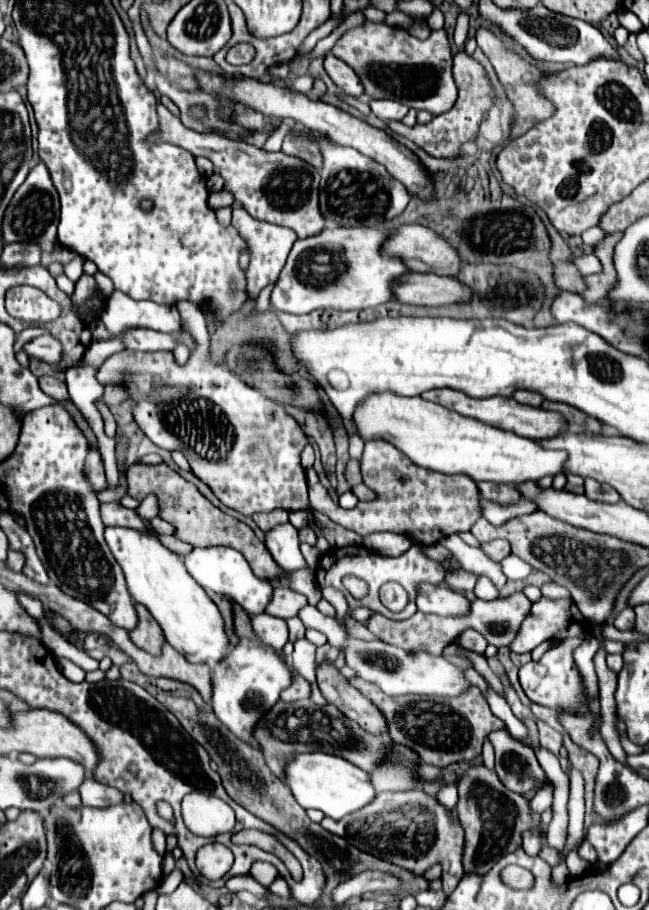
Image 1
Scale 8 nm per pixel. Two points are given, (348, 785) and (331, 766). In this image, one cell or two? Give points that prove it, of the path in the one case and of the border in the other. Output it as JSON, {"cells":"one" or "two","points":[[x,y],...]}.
{"cells":"one","points":[[337,778]]}

